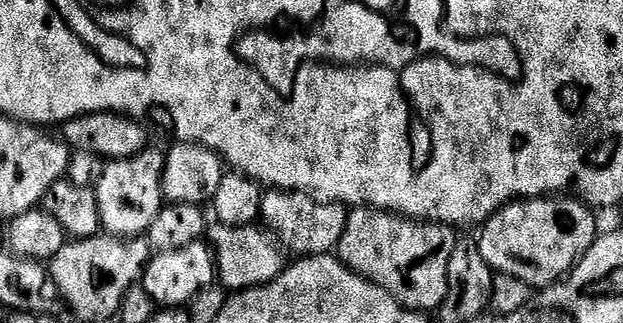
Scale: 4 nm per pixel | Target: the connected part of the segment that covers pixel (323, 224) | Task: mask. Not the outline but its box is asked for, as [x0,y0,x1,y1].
[259,189,349,257]

